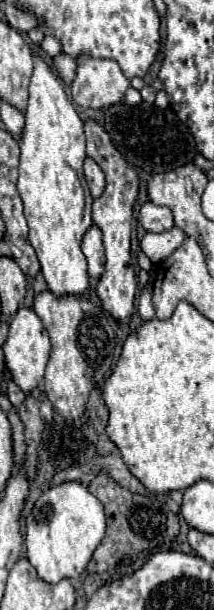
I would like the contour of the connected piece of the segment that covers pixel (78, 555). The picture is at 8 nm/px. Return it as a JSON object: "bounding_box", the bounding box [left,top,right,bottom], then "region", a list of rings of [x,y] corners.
{"bounding_box":[26,482,106,584],"region":[[[64,482],[48,488],[34,504],[26,518],[26,556],[36,568],[38,576],[48,584],[56,584],[62,578],[78,578],[94,548],[100,544],[106,532],[106,516],[102,502],[80,482]]]}

